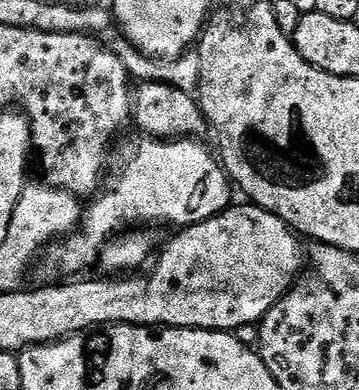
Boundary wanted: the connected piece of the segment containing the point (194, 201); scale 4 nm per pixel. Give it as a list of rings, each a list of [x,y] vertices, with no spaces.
[[[141,139],[137,150],[130,155],[129,161],[121,165],[113,174],[108,174],[104,182],[103,191],[98,192],[84,206],[81,223],[72,233],[52,242],[47,249],[49,265],[65,275],[81,275],[84,269],[96,266],[101,260],[101,252],[105,250],[110,240],[128,230],[130,227],[153,227],[156,221],[165,225],[198,225],[212,217],[218,217],[221,212],[229,208],[234,200],[234,186],[229,174],[225,172],[220,160],[209,154],[205,145],[200,145],[197,139]]]

